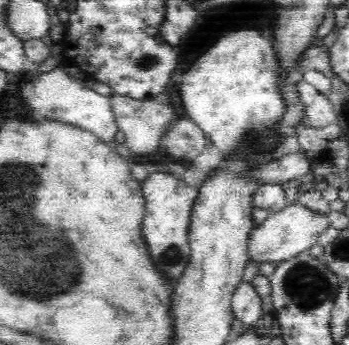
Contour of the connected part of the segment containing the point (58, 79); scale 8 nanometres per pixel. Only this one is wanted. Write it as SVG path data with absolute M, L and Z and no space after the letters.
M60 66L52 69L49 73L44 73L39 77L30 78L30 81L22 89L22 99L28 103L32 116L30 118L37 122L43 122L46 119L70 123L76 127L82 127L80 130L96 133L102 141L110 141L116 137L119 131L117 120L110 103L110 97L96 93L88 87L82 87L82 83L70 77Z

